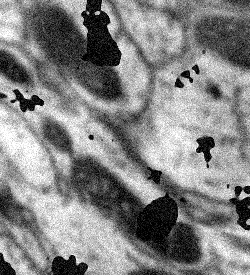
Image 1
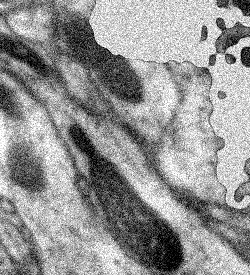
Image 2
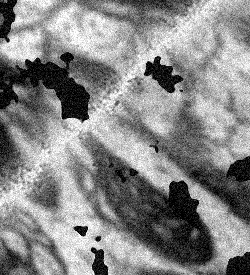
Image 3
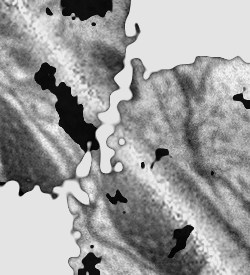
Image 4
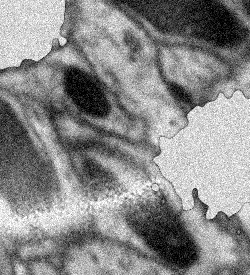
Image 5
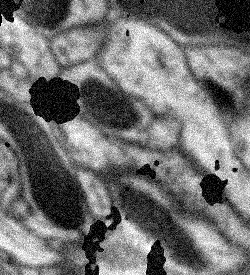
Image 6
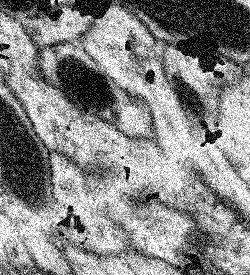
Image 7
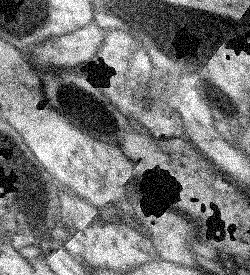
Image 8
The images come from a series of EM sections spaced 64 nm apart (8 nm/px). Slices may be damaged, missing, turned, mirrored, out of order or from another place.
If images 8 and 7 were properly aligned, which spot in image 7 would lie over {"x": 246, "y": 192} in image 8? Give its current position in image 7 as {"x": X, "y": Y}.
{"x": 228, "y": 198}

